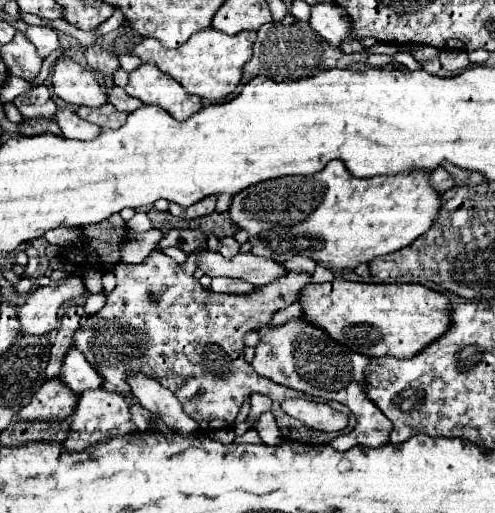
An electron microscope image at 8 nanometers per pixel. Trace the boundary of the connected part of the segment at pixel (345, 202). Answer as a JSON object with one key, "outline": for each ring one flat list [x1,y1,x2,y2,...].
{"outline":[[330,161,324,171,316,173,316,175,310,175,310,177,280,177,280,179,270,179,270,181,264,181,264,183,258,183,258,185,252,185,252,187,246,187,244,191,240,191,240,195,234,195,232,197,232,205,228,209,230,213,230,219,244,231,248,231,250,235,250,243,252,243,252,253,254,255,260,255,260,257,268,257,268,259,274,259,274,261,288,261,296,255,306,255,310,259,314,259,316,263,324,265,324,267,334,267,334,269,356,269,360,263,370,263,372,259,376,257,384,257,384,255,390,255,394,251,400,251,404,247,408,247,414,239,418,239,420,235,424,235,432,221,436,219,436,213,440,209,440,199,438,199,438,193,430,187,428,183,428,173,422,173,422,171,416,171,412,175,394,175,394,177,376,177,376,179,356,179,352,177,344,163,342,161]]}

